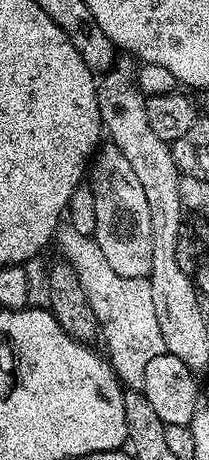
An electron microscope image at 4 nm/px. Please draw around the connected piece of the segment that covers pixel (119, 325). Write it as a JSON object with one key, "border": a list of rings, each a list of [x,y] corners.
{"border":[[[71,226],[56,232],[55,247],[61,250],[60,258],[75,269],[75,277],[79,277],[79,285],[83,285],[87,293],[91,309],[95,309],[99,335],[102,340],[105,338],[104,350],[117,378],[126,388],[143,391],[144,369],[155,357],[166,352],[163,329],[159,329],[159,320],[155,317],[153,286],[148,278],[128,279],[115,273],[115,269],[107,265],[107,257],[103,257],[103,249],[99,249],[96,238],[77,233]]]}

